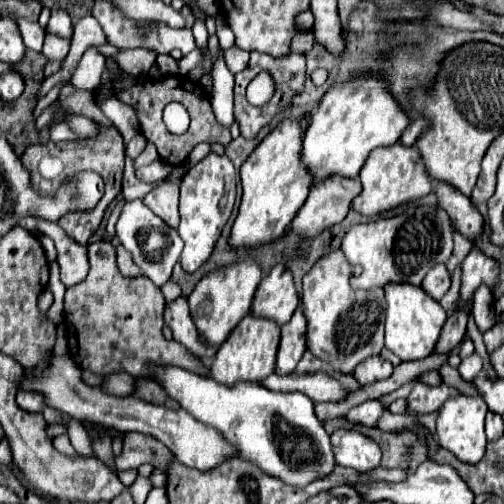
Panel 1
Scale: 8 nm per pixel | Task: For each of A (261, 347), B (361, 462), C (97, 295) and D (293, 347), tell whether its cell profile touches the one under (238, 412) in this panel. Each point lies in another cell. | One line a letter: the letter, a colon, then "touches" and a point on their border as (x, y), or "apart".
A: touches (233, 383)
B: touches (333, 449)
C: touches (178, 367)
D: apart

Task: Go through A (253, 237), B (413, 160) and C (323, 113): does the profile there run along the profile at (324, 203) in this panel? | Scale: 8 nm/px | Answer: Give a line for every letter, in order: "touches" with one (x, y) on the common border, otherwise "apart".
A: touches (300, 206)
B: touches (359, 193)
C: touches (336, 174)

